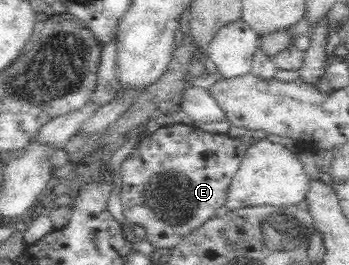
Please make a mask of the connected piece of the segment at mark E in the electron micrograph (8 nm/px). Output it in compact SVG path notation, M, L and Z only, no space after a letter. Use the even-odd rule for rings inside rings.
M196 126L159 127L143 138L121 164L120 201L125 219L130 225L142 226L146 230L144 238L156 249L174 248L187 234L214 218L216 210L225 203L229 184L240 166L243 154L248 150L248 144L247 140L240 140L240 137L211 134ZM162 174L170 176L170 178L164 178L164 192L162 192L162 186L158 186L158 180Z

